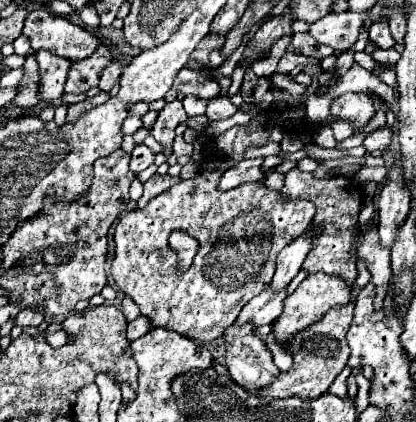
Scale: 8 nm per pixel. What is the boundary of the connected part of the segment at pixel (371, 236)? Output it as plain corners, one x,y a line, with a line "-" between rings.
370,227
364,233
364,241
358,247
358,257
364,261
366,269
370,271
370,283
374,283
376,287
374,309
380,311
392,273
390,273
390,251
378,245
378,235
374,227

